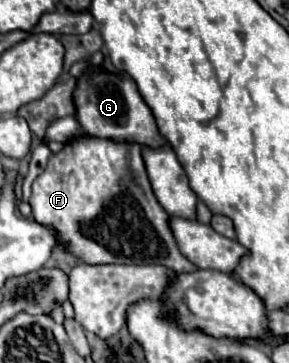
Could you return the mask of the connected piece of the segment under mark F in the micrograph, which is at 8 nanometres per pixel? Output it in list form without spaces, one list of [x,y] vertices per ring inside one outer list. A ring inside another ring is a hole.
[[[89,134],[73,138],[57,154],[49,156],[47,168],[35,178],[29,198],[33,218],[55,232],[57,246],[85,264],[161,264],[175,272],[191,272],[195,266],[179,252],[169,230],[169,214],[157,202],[137,142],[115,142]]]

